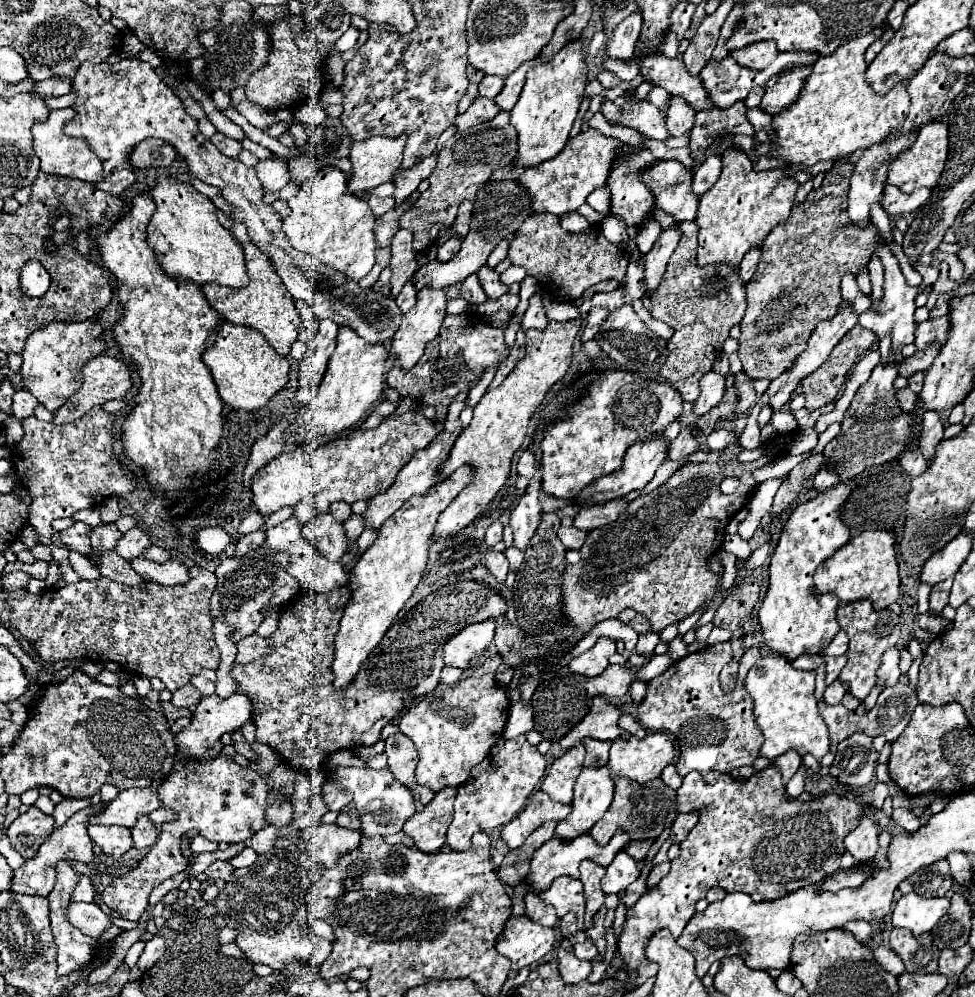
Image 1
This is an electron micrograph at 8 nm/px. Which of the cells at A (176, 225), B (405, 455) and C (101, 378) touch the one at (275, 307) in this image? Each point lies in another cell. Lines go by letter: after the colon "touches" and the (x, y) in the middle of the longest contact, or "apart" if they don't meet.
A: touches (229, 285)
B: apart
C: apart

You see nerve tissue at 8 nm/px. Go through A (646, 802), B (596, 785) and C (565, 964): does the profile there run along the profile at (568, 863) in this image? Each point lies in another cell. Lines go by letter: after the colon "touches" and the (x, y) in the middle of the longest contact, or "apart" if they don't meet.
A: touches (610, 838)
B: touches (572, 838)
C: apart

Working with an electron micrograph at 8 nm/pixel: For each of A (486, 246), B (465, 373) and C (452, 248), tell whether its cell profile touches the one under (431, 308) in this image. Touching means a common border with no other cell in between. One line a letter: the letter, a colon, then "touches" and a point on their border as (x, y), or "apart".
A: touches (432, 287)
B: touches (423, 351)
C: apart

